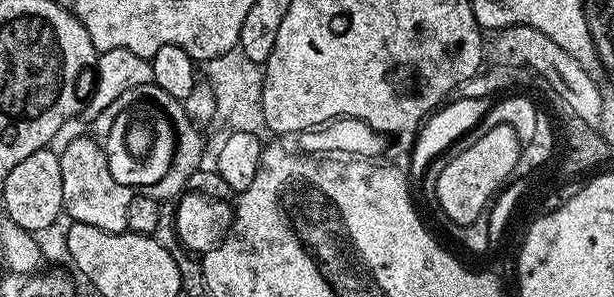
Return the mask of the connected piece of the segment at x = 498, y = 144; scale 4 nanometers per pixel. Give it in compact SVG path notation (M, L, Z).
M497 124L497 128L489 128L481 140L475 141L470 148L465 148L461 156L446 162L441 176L437 177L433 197L443 209L442 217L459 225L469 225L477 220L477 216L492 205L493 199L503 190L508 179L516 173L523 148L509 124Z

